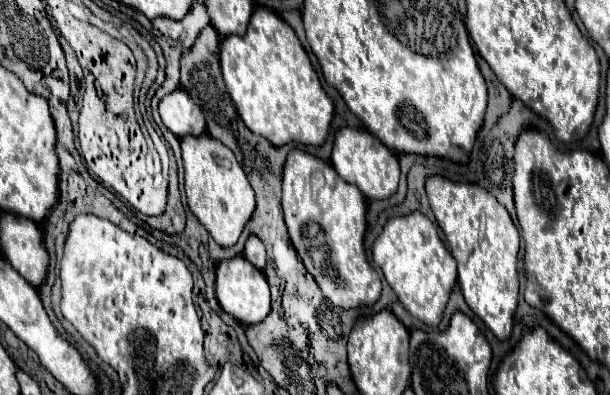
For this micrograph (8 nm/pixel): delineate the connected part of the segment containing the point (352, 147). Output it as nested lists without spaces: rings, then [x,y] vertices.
[[[344,126],[336,132],[332,148],[332,166],[336,168],[340,178],[356,184],[368,200],[386,200],[398,190],[398,180],[400,180],[398,156],[364,128]]]

